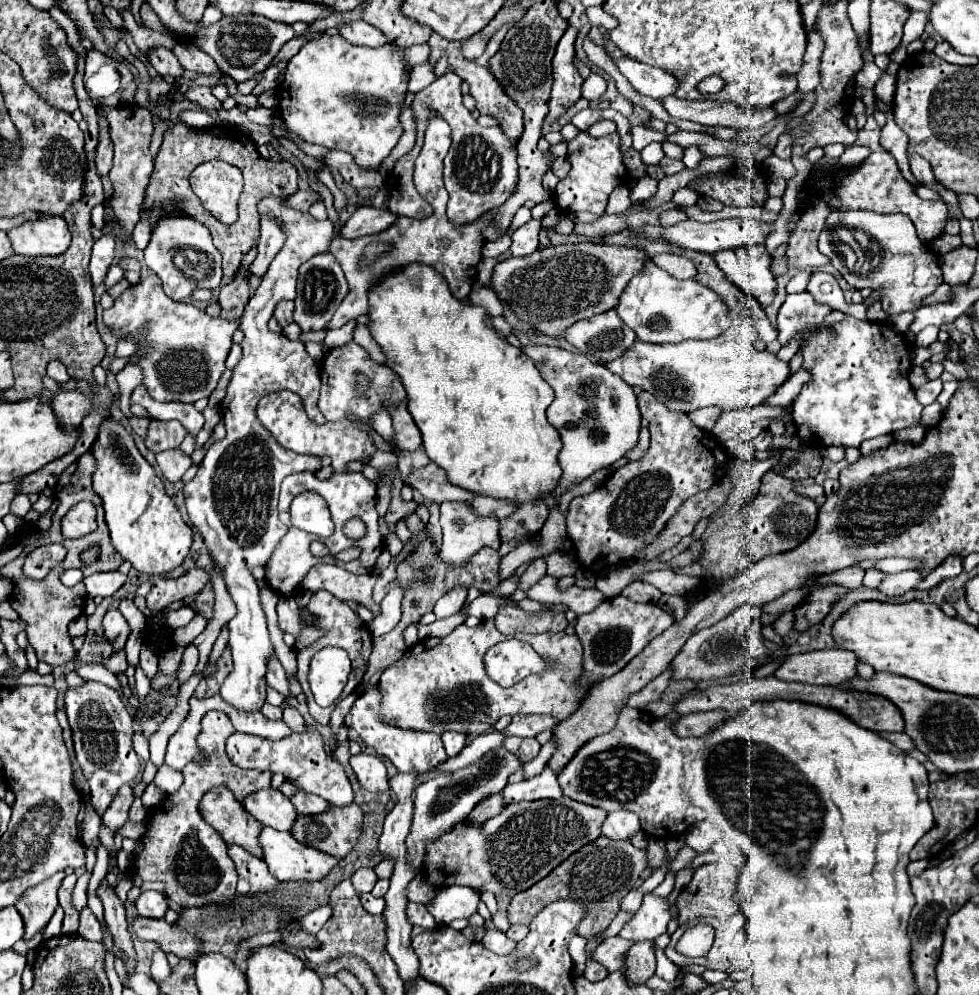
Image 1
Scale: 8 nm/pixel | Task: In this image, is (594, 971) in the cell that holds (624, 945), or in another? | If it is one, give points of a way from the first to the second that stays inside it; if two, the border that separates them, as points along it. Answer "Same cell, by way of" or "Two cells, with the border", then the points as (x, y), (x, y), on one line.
Two cells, with the border (590, 956), (594, 960), (596, 960), (596, 962), (602, 964), (602, 966), (604, 966), (604, 968), (606, 968), (606, 970), (608, 970), (609, 973)

